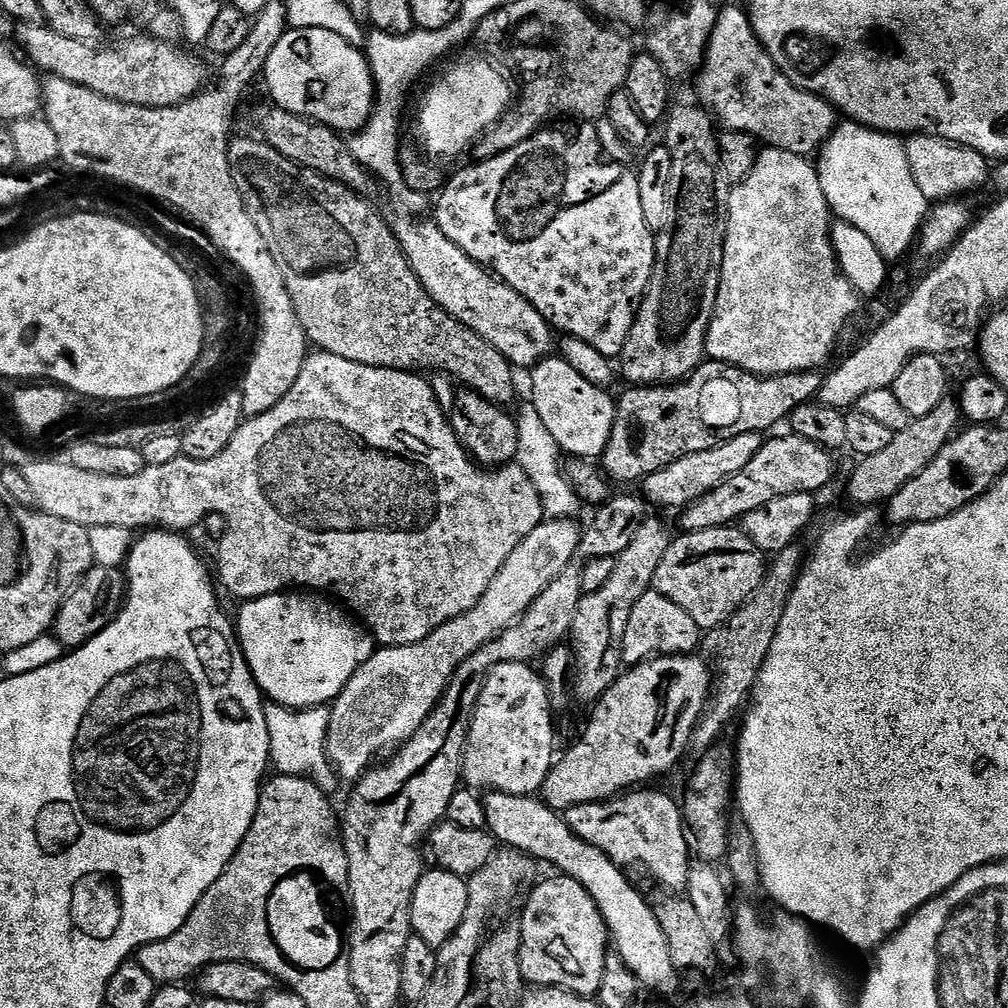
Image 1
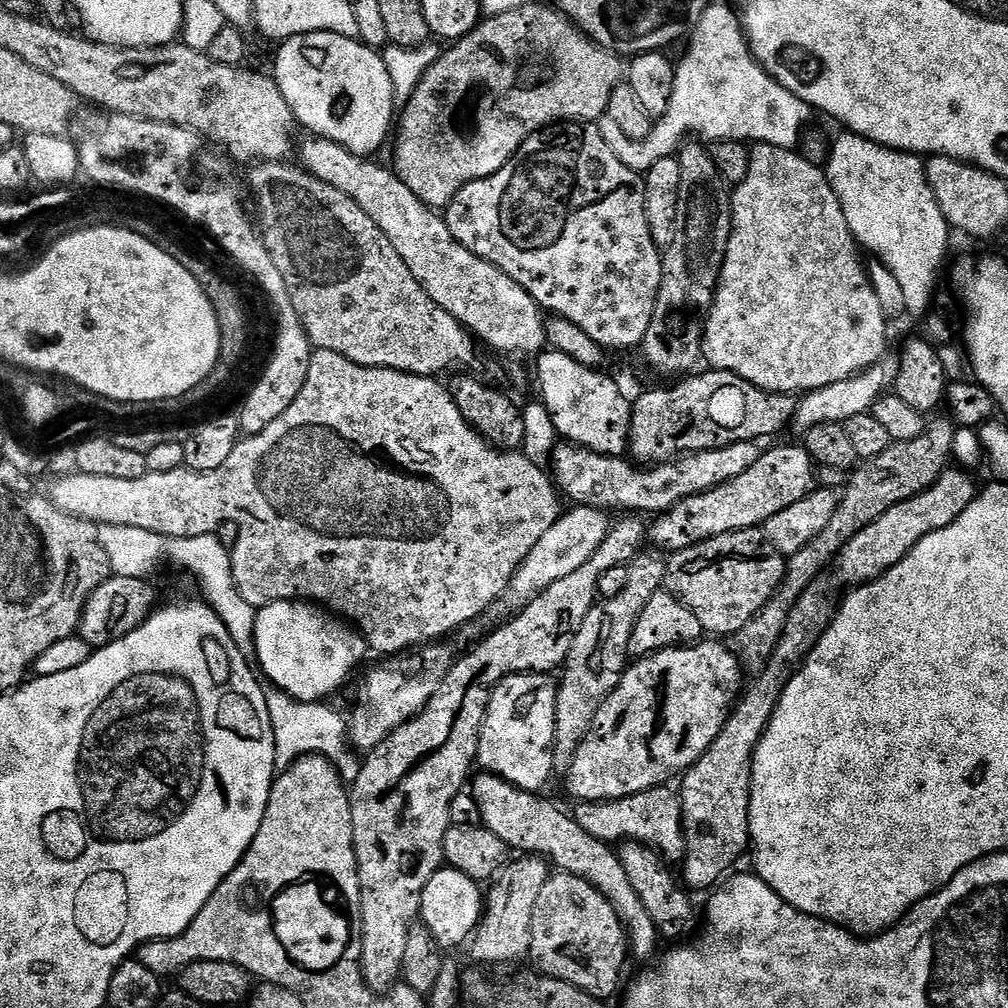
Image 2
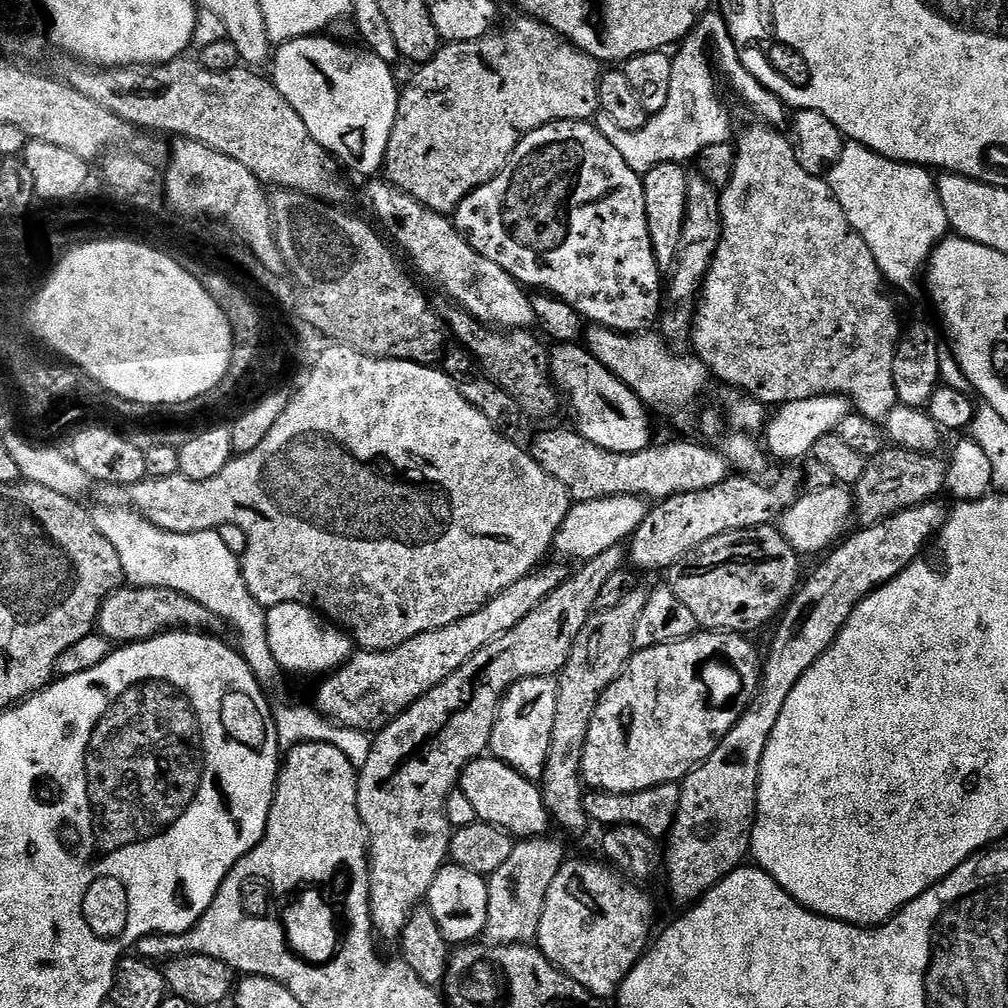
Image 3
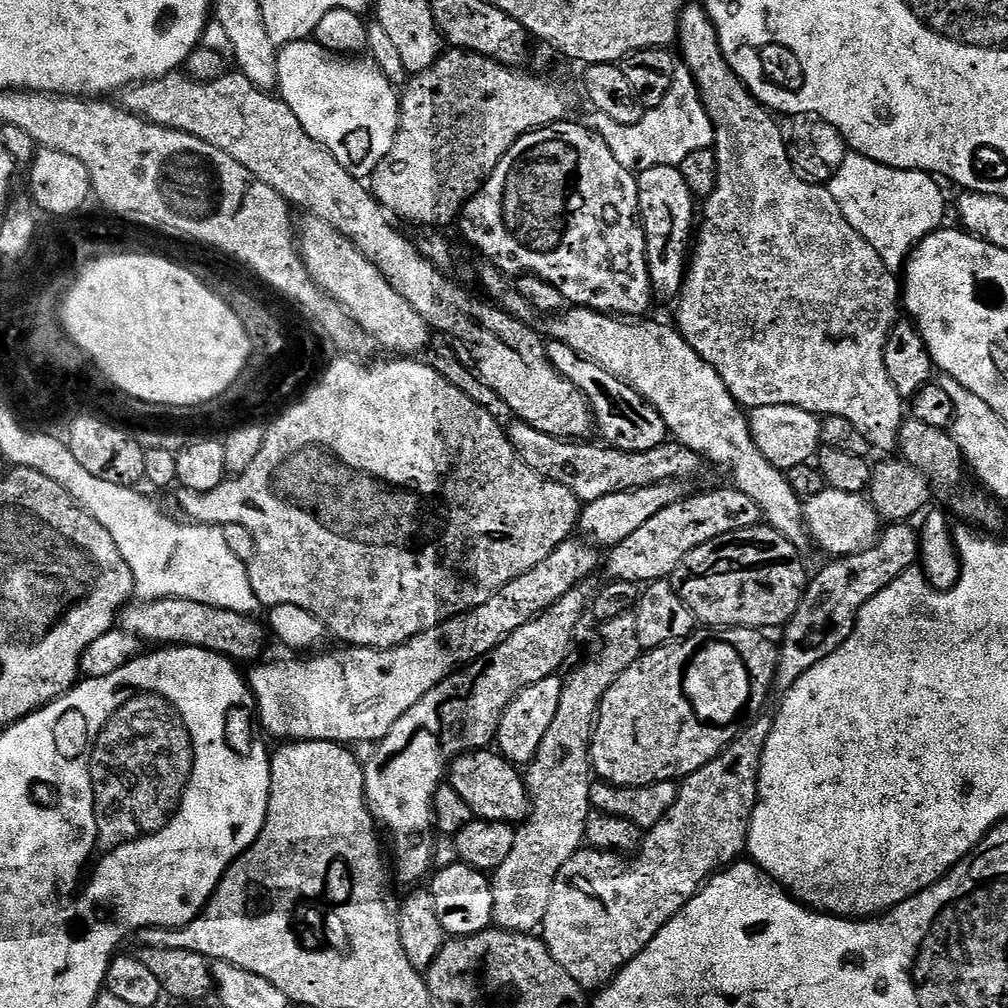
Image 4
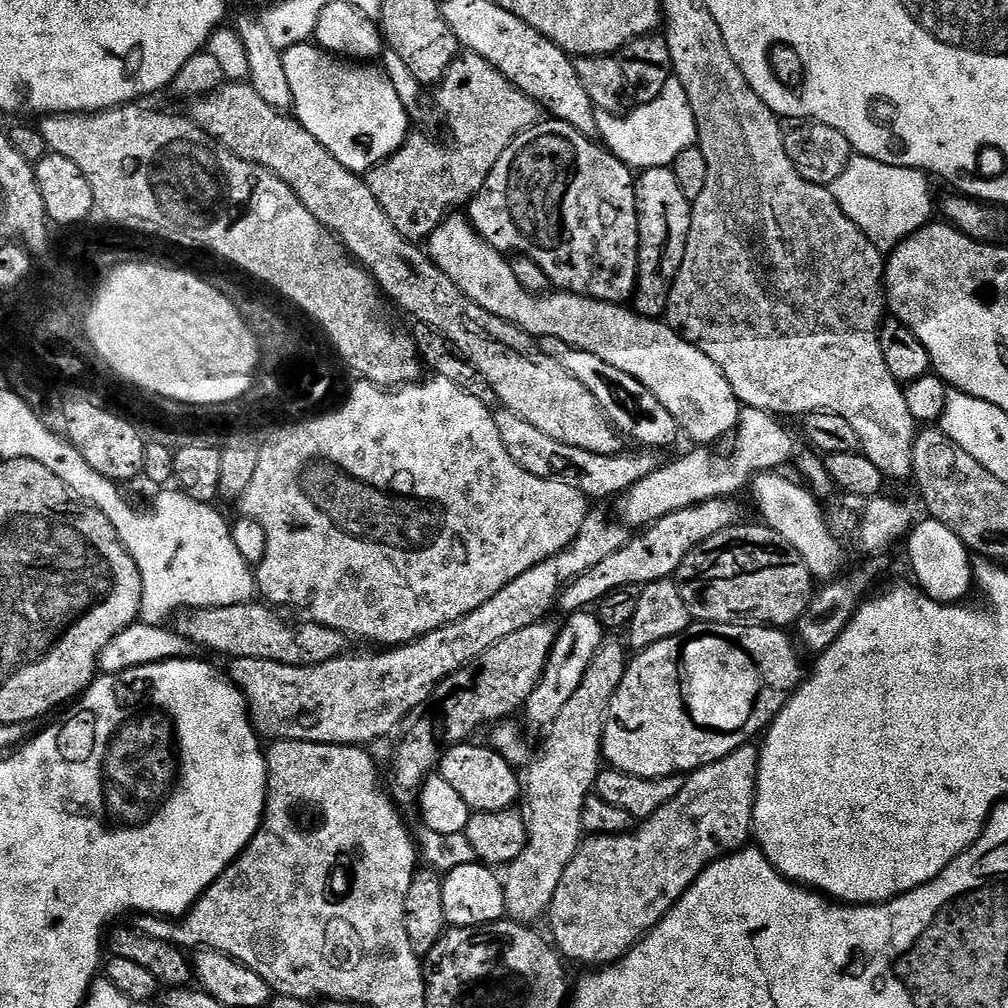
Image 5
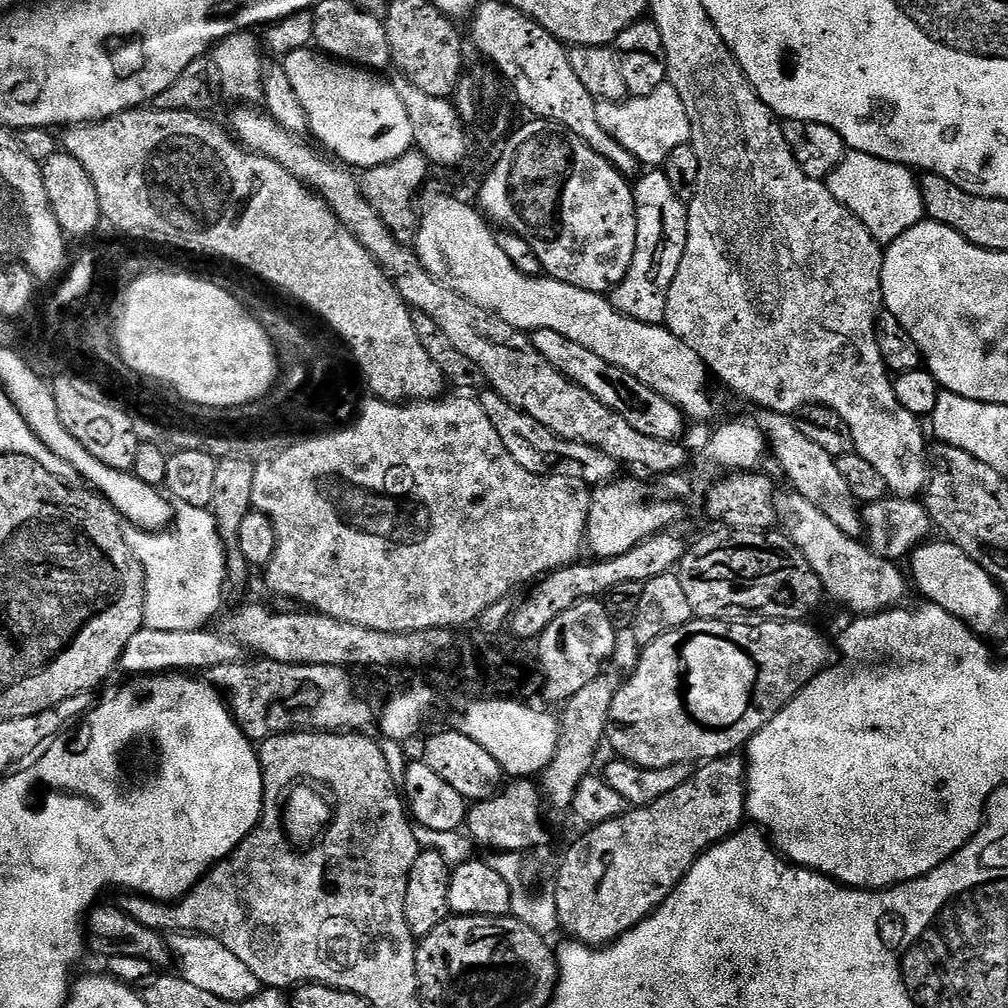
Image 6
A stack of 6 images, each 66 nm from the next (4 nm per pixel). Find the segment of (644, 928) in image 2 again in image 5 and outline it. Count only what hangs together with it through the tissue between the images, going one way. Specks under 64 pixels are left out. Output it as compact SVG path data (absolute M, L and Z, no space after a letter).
M465 742L444 749L440 758L438 774L454 786L454 791L466 802L473 812L507 812L516 799L522 796L522 780L517 769L506 762L491 746Z

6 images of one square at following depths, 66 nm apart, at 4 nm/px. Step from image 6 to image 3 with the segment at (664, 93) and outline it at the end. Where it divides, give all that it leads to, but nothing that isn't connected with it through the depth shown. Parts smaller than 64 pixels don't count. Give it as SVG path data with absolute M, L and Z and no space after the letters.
M719 11L705 12L700 23L679 45L680 53L672 56L670 98L666 98L666 106L651 113L642 130L622 130L622 126L618 126L614 118L603 114L595 117L597 130L606 137L610 146L614 146L614 150L618 150L618 154L622 154L622 158L626 158L626 166L643 174L654 170L654 166L683 165L684 160L695 161L700 152L706 150L706 146L729 143L733 135L732 120L716 93L716 80L708 65L708 40L728 39L728 23Z

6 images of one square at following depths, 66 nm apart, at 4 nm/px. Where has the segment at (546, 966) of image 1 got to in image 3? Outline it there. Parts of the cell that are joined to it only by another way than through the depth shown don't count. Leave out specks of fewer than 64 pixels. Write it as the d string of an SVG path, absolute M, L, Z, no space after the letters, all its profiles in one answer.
M569 859L560 867L558 878L554 878L550 891L546 893L546 904L542 906L542 922L538 922L535 943L541 954L555 968L561 968L567 976L574 978L574 982L586 986L586 990L590 990L594 995L609 998L608 996L615 997L619 993L620 984L649 947L656 908L646 893L636 889L639 887L635 883L622 882L619 872L607 863L599 863Z

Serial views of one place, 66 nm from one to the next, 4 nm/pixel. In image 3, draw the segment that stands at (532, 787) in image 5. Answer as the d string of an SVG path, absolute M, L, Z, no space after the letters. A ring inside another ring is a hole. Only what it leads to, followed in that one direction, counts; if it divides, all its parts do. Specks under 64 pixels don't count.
M637 586L626 592L618 606L593 611L570 650L566 666L558 673L558 714L554 714L554 734L550 734L542 791L549 817L555 823L557 820L568 832L580 832L584 827L589 827L590 821L584 809L586 785L580 778L580 767L590 722L602 694L623 674L632 656L634 626L638 626L638 618L646 606L648 594L647 587ZM524 838L513 843L510 858L498 866L487 877L488 905L483 939L493 946L502 944L531 945L538 934L538 922L542 922L542 906L546 904L546 893L558 870L566 862L564 848L549 838Z

